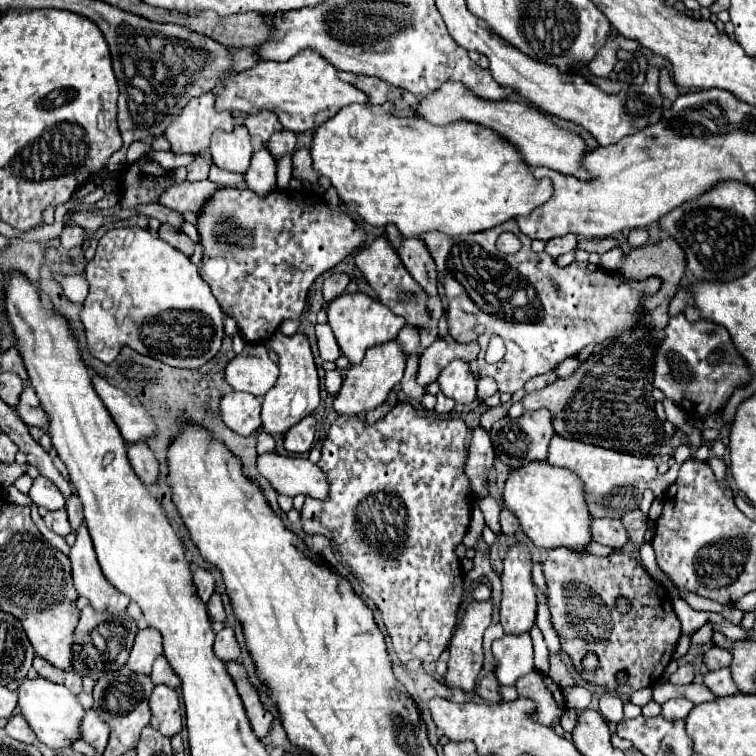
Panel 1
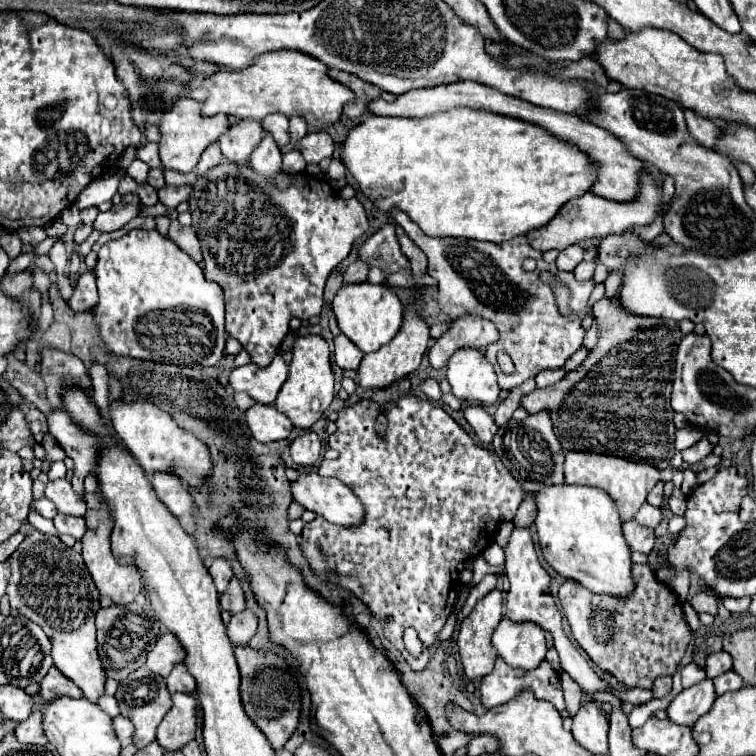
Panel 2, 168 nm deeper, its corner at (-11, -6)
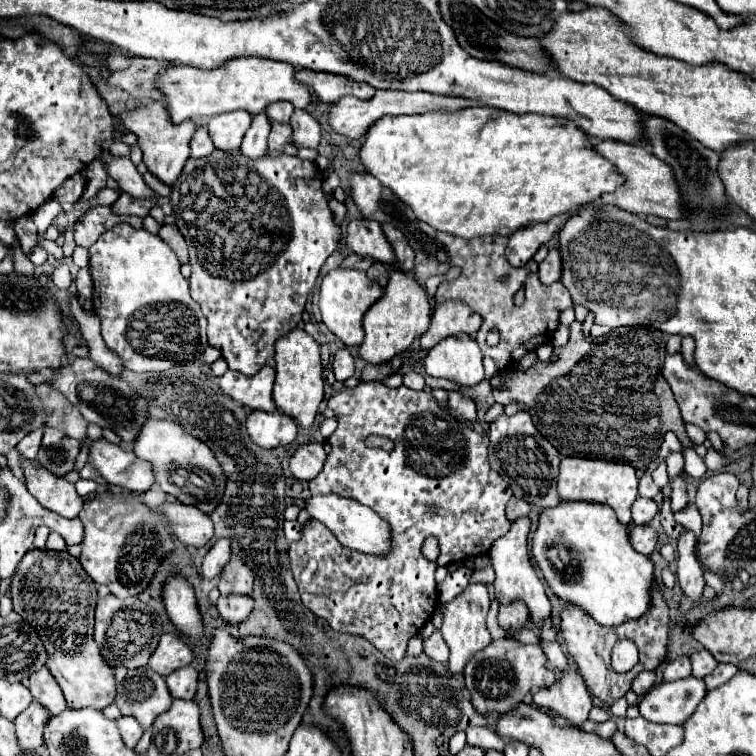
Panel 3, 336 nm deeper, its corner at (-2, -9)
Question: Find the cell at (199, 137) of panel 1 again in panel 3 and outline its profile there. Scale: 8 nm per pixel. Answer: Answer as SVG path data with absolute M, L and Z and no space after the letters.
M149 101L147 105L137 107L135 111L129 111L123 115L123 125L137 135L137 143L143 151L143 163L147 165L147 169L157 175L163 183L173 183L175 177L179 177L179 173L185 167L185 161L189 159L189 141L197 129L197 125L193 121L183 121L181 125L171 123L167 107L161 105L159 101Z

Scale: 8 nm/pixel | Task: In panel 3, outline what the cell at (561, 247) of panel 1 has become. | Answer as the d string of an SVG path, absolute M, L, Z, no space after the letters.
M551 249L545 261L539 265L539 279L543 281L543 285L551 285L561 279L561 269L561 253L557 249Z

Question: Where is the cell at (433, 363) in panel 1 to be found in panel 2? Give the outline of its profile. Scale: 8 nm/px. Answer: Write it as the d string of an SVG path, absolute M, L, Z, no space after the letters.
M468 314L464 318L458 318L456 322L450 322L450 328L430 346L428 358L430 358L432 368L438 370L448 362L454 350L462 346L484 350L488 344L496 340L498 340L498 330L492 322L484 318L472 318Z

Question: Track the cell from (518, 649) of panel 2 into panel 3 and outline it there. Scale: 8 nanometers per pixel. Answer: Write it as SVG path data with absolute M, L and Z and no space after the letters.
M501 605L499 607L497 623L507 633L519 633L527 621L529 621L527 607L523 607L523 605Z

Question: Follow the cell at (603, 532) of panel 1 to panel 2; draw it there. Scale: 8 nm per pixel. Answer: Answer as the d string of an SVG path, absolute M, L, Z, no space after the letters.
M636 520L624 522L624 524L622 524L622 530L624 530L624 536L626 536L628 546L630 546L634 552L650 554L650 552L654 550L654 542L656 542L654 530L648 530L648 528L640 526Z

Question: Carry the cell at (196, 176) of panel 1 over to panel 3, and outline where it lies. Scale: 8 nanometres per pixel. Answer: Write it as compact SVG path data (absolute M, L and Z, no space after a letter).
M201 125L197 127L193 139L191 139L191 157L193 159L203 159L203 157L209 157L211 153L215 151L211 139L209 139L209 133L207 133L207 127Z

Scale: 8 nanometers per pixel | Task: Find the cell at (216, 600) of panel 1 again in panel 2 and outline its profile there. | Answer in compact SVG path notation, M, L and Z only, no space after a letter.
M232 578L226 592L220 596L220 606L228 612L240 612L246 608L246 600L244 600L244 590L240 586L238 578Z

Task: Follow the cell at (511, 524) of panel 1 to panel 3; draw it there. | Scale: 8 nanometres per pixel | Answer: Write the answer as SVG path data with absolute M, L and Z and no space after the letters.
M515 497L507 503L507 519L509 521L515 521L519 517L527 517L529 511L531 511L531 505L527 505L525 501L519 501Z

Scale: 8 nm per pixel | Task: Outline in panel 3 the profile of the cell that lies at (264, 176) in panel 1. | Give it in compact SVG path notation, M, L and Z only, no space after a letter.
M261 113L259 117L253 117L253 123L251 123L251 127L245 133L243 143L241 143L241 153L247 159L255 161L255 159L261 159L261 157L267 155L267 135L269 135L269 129L271 129L271 123L269 123L265 113Z

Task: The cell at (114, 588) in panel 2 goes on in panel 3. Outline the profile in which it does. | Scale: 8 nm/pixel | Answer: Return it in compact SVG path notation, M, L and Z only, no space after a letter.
M111 493L95 495L85 501L79 519L85 527L79 557L81 565L95 583L109 587L109 591L119 599L141 593L149 585L161 557L173 549L171 529L165 517L131 497Z

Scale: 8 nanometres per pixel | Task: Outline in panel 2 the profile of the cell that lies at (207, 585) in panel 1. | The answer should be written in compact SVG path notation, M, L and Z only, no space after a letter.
M216 558L214 564L208 568L208 572L210 572L210 576L212 576L214 584L216 584L218 594L224 594L224 590L226 590L226 586L228 586L230 578L234 576L234 572L232 572L228 560L226 560L226 558Z

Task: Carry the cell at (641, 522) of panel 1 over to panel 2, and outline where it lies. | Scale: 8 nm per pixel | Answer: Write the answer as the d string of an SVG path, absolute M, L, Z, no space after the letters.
M646 502L646 504L640 506L640 510L636 512L636 520L638 520L642 526L656 528L656 526L662 522L662 510L660 510L660 508L654 508L654 506L650 506L650 504Z

